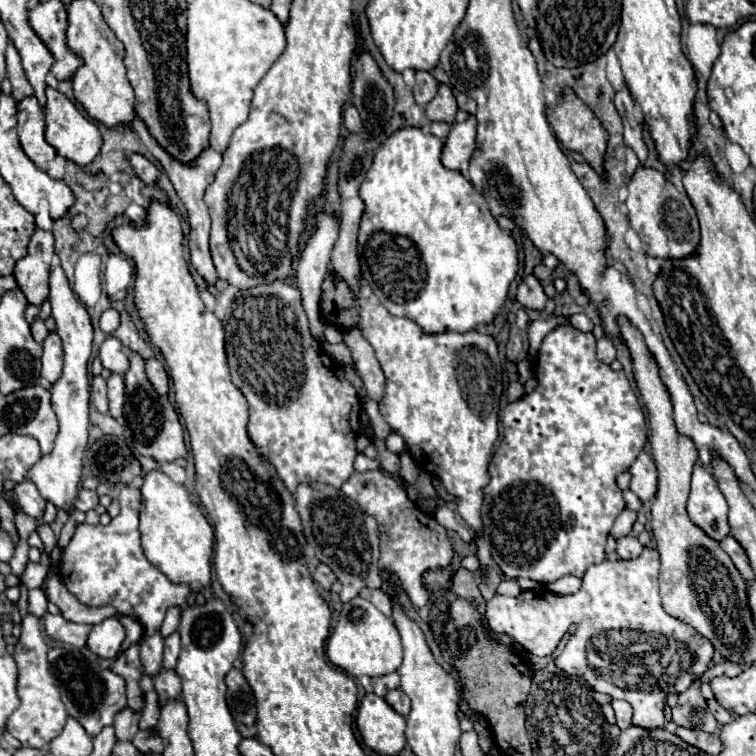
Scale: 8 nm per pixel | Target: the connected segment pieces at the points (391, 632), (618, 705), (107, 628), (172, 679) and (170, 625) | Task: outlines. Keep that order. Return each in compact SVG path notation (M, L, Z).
M358 596L342 606L338 624L326 644L326 656L334 666L350 676L382 676L400 668L402 642L394 622L372 606L372 602Z
M612 700L612 708L614 708L614 712L616 712L616 722L618 722L618 726L624 730L624 728L628 728L632 722L630 722L630 718L632 718L632 706L628 704L628 702L624 702L624 700Z
M106 618L96 624L88 636L88 650L100 658L114 658L126 638L126 630L118 618Z
M162 668L162 670L154 676L154 688L156 688L158 696L160 696L160 704L164 704L166 700L180 696L182 682L180 682L180 676L176 674L176 670L166 670L166 668Z
M170 606L170 608L168 608L166 618L164 618L164 622L162 622L162 628L160 628L160 632L162 632L164 636L172 634L172 630L178 628L178 624L180 624L180 614L182 614L182 608L180 608L180 606Z

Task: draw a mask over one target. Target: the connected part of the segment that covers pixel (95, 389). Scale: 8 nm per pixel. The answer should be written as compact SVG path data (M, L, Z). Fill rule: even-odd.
M96 376L92 380L92 400L94 406L102 412L108 414L108 398L106 398L106 380L102 376Z

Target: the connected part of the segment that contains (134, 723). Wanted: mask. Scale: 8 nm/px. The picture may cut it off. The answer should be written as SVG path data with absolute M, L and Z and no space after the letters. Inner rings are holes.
M126 706L114 716L114 730L118 740L132 740L132 736L138 732L138 722L140 722L142 712Z

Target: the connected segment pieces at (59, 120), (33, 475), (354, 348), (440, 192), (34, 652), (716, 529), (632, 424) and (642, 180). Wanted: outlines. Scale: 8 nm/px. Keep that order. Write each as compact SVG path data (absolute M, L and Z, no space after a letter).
M46 88L48 104L44 108L46 114L46 140L62 154L66 160L72 160L78 166L88 166L94 162L94 158L100 154L102 148L102 136L94 122L90 122L64 94L60 94L54 88Z
M62 266L52 268L50 272L50 302L52 302L52 316L56 320L56 332L62 338L64 346L64 370L62 376L56 380L52 388L52 408L60 422L60 432L56 436L54 448L50 454L44 454L36 466L28 472L28 478L36 484L42 498L46 502L56 504L68 512L74 512L74 484L78 482L78 474L82 474L82 458L88 446L88 398L90 398L90 384L88 384L88 358L92 352L92 322L88 310L80 304L70 282L62 270Z
M348 330L344 332L344 342L352 352L352 362L356 374L362 378L368 398L370 400L380 400L384 396L384 386L386 378L384 372L376 360L376 354L368 340L358 332L358 330Z
M404 126L400 130L396 130L376 152L372 166L360 186L360 198L364 200L366 208L362 214L362 222L360 222L360 234L358 234L358 256L360 256L360 270L366 276L366 280L370 282L374 294L380 298L380 302L384 304L384 308L394 314L394 316L404 316L408 320L414 320L416 324L420 324L424 328L424 332L428 334L436 334L436 332L444 332L444 330L454 330L454 332L468 332L474 330L482 324L488 324L494 320L494 316L498 314L500 306L504 304L506 296L508 296L508 288L510 282L514 280L516 272L518 272L518 248L514 238L498 226L496 218L492 216L486 198L468 182L468 178L464 178L462 172L450 170L442 164L442 150L444 150L444 142L432 134L426 134L422 128L418 126Z
M22 586L22 594L20 594L20 602L18 602L20 612L22 612L22 634L20 634L20 642L16 644L16 652L14 652L14 660L18 664L20 706L16 710L16 716L8 718L8 730L24 746L46 748L62 732L68 714L60 700L60 692L56 690L54 678L48 670L48 660L46 660L48 644L44 642L44 636L40 632L40 620L26 612L26 598L28 598L28 590Z
M696 462L692 474L688 516L714 540L720 540L730 534L726 498L720 492L716 480L712 478L712 472L700 462Z
M570 324L560 326L558 330L550 332L544 338L542 348L538 352L538 360L536 360L536 378L538 378L538 386L532 394L522 396L520 400L516 400L514 404L508 404L504 408L504 414L502 414L504 440L490 462L490 468L488 468L490 482L484 488L484 502L482 502L484 530L482 530L482 534L492 548L494 562L500 566L500 570L506 574L506 578L530 578L530 580L540 582L540 584L550 584L550 582L556 582L564 576L582 578L590 564L598 564L604 560L606 536L614 524L614 518L626 508L624 498L622 498L622 490L618 490L618 486L616 486L616 476L620 472L624 472L636 460L636 456L644 450L644 446L646 446L646 422L644 422L642 406L638 404L638 398L636 398L626 374L622 370L614 372L608 364L600 362L596 358L596 338L592 334L576 330Z
M640 166L628 182L628 220L642 240L642 250L648 256L662 260L680 260L696 254L700 244L700 228L696 210L690 198L678 190L660 170Z

